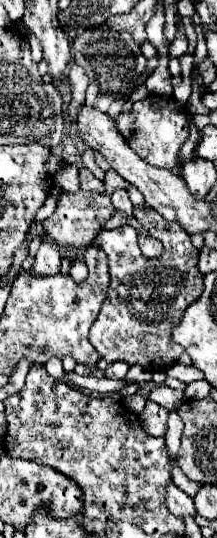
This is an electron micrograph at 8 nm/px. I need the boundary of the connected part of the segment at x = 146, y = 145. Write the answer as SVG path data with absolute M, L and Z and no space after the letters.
M148 96L132 106L134 112L134 130L130 136L126 136L126 142L130 148L144 158L150 166L166 168L174 174L182 174L184 162L178 158L182 144L188 140L188 116L182 110L182 106L176 100L168 100L164 96Z

